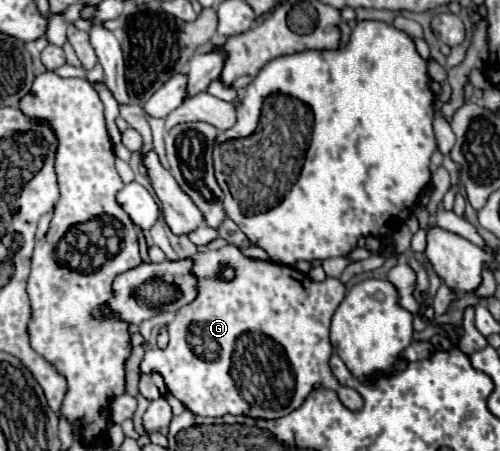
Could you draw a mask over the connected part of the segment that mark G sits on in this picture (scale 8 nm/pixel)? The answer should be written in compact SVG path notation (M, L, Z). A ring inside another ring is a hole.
M223 245L215 249L215 263L207 267L207 275L197 275L195 289L197 297L189 305L181 307L175 319L167 325L167 349L149 349L141 363L143 373L159 371L169 393L189 411L203 417L223 417L229 413L249 415L255 419L277 419L295 411L317 385L336 392L342 390L341 402L352 411L361 409L363 399L359 393L341 386L329 369L329 357L333 353L329 343L329 325L345 295L345 287L339 279L327 277L325 281L315 283L307 273L293 267L249 259L237 247ZM227 265L235 271L233 279L225 279L221 275Z

